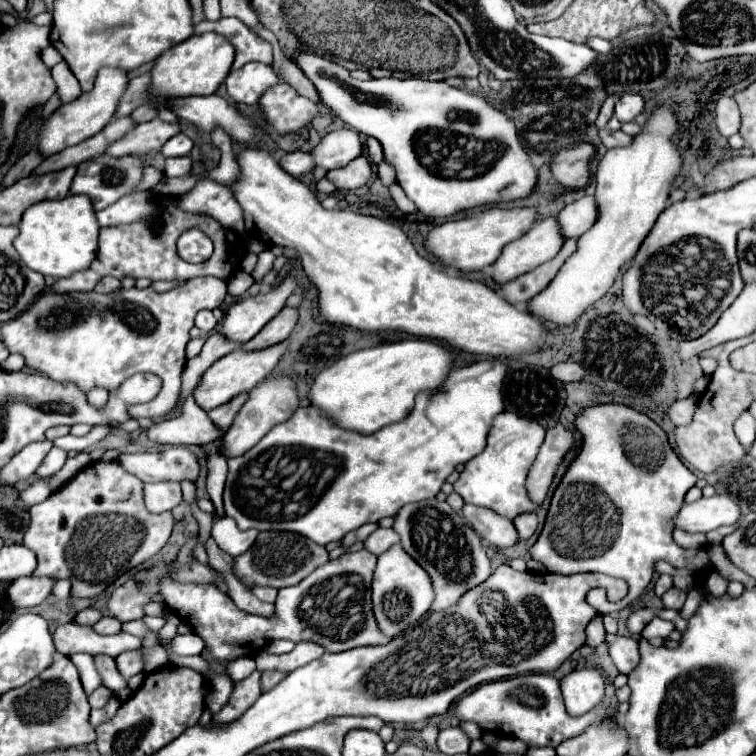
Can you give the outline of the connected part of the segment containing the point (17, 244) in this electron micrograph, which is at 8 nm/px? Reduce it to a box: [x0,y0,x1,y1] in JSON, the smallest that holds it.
[14,196,100,278]

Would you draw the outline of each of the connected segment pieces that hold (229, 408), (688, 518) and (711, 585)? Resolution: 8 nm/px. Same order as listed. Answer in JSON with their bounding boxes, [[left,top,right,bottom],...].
[[208,392,248,430],[676,494,740,532],[706,572,728,596]]

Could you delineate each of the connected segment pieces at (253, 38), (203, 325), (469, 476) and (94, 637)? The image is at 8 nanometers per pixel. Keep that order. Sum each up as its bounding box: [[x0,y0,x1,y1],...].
[[194,18,272,70],[196,310,218,334],[454,412,546,520],[54,622,142,658]]

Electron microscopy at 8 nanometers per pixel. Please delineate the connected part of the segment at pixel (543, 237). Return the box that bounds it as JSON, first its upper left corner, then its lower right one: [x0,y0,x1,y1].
[492,216,564,284]

